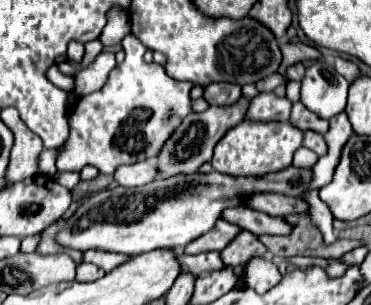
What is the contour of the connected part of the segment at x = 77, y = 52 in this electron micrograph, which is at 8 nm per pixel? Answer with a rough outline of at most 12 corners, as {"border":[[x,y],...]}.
{"border":[[71,41],[67,47],[68,61],[82,61],[84,44]]}

